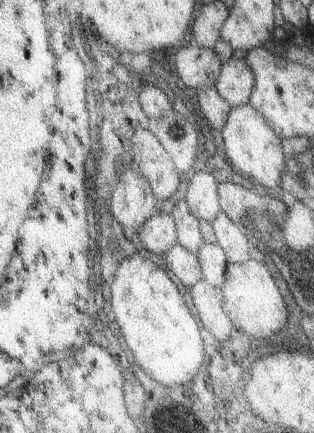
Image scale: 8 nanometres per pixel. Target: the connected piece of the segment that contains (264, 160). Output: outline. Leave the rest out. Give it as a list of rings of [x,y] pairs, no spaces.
[[[248,103],[236,106],[229,111],[223,128],[218,130],[223,141],[223,157],[228,169],[241,174],[252,181],[259,191],[277,187],[285,166],[285,155],[281,149],[281,141],[269,124],[259,116]]]

